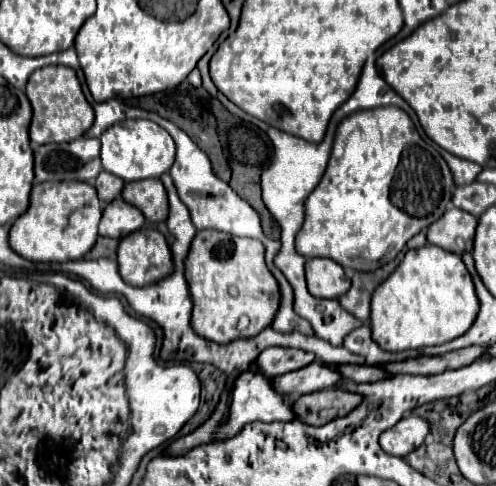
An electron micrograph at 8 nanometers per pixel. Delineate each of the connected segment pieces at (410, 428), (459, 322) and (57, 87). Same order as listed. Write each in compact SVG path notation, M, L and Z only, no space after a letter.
M416 414L404 416L396 426L380 436L380 446L386 454L404 458L412 450L420 448L430 434L430 422Z
M426 244L416 250L408 250L400 266L388 276L386 282L378 286L372 294L372 338L386 352L402 352L410 348L426 348L450 342L460 334L466 334L468 326L476 320L476 310L480 304L476 302L476 288L472 286L472 276L466 270L462 258L458 254L446 252L440 246Z
M46 66L32 74L26 86L34 116L30 124L30 140L36 144L48 142L70 142L86 134L94 122L94 110L86 100L76 72L68 66Z

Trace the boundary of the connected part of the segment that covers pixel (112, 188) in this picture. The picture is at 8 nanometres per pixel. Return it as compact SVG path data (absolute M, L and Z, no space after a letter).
M100 172L100 176L96 178L96 190L98 190L98 198L102 206L106 206L108 202L116 200L122 194L124 180L112 176L110 172Z

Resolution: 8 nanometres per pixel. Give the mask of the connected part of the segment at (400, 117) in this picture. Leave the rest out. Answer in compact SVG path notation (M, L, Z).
M382 106L354 112L340 122L326 174L306 200L306 220L296 236L296 250L304 258L332 258L344 268L368 272L370 262L382 266L394 260L412 236L436 222L452 202L454 188L456 184L446 160L422 140L404 110Z

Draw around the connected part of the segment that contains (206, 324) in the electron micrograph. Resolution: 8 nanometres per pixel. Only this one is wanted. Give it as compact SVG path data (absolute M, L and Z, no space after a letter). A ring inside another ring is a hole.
M202 230L196 234L190 246L190 254L186 258L186 280L190 286L190 294L194 300L194 310L192 310L192 328L196 334L200 334L206 340L218 342L218 344L228 344L236 338L252 338L260 334L260 330L268 328L272 324L272 318L276 318L276 310L282 302L280 286L272 272L268 270L264 262L264 244L254 238L238 238L232 234L224 234L218 230ZM240 316L250 318L250 326L246 332L240 332L238 320Z

